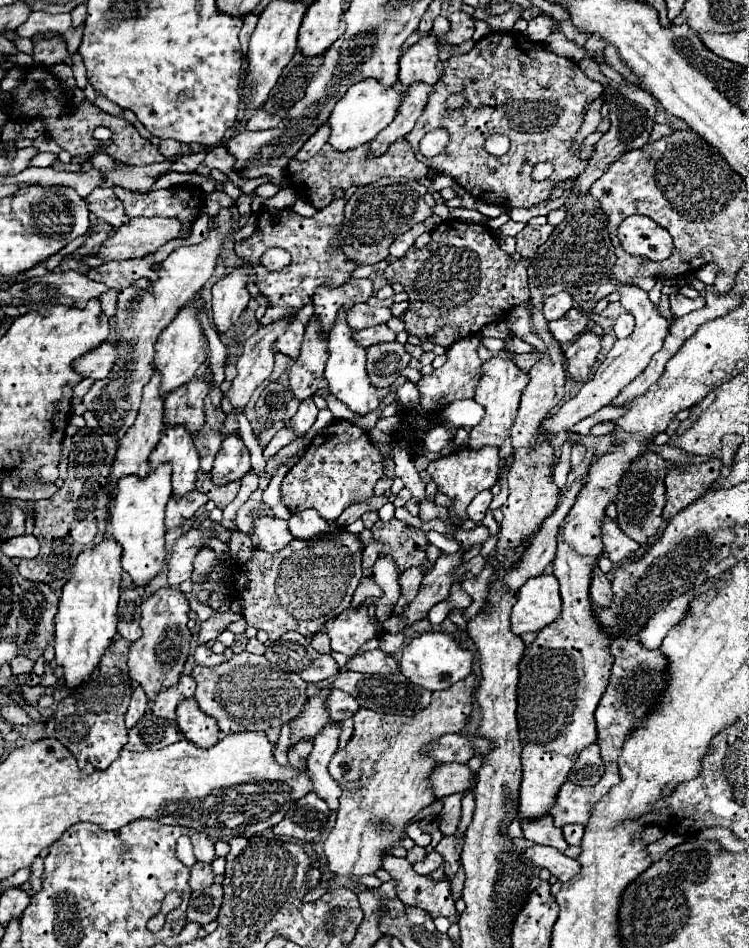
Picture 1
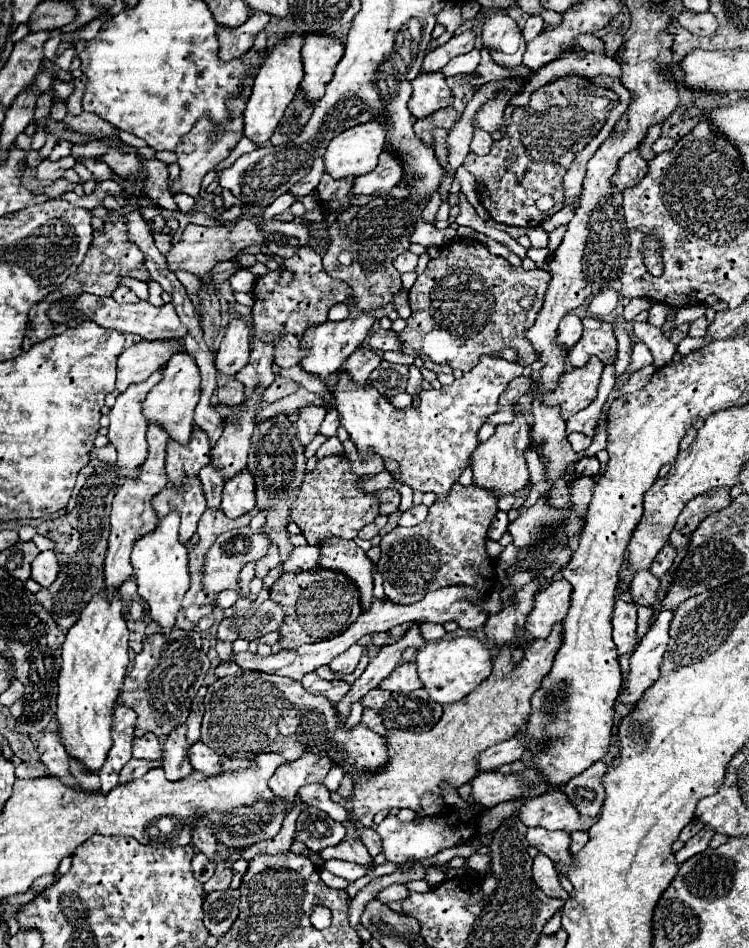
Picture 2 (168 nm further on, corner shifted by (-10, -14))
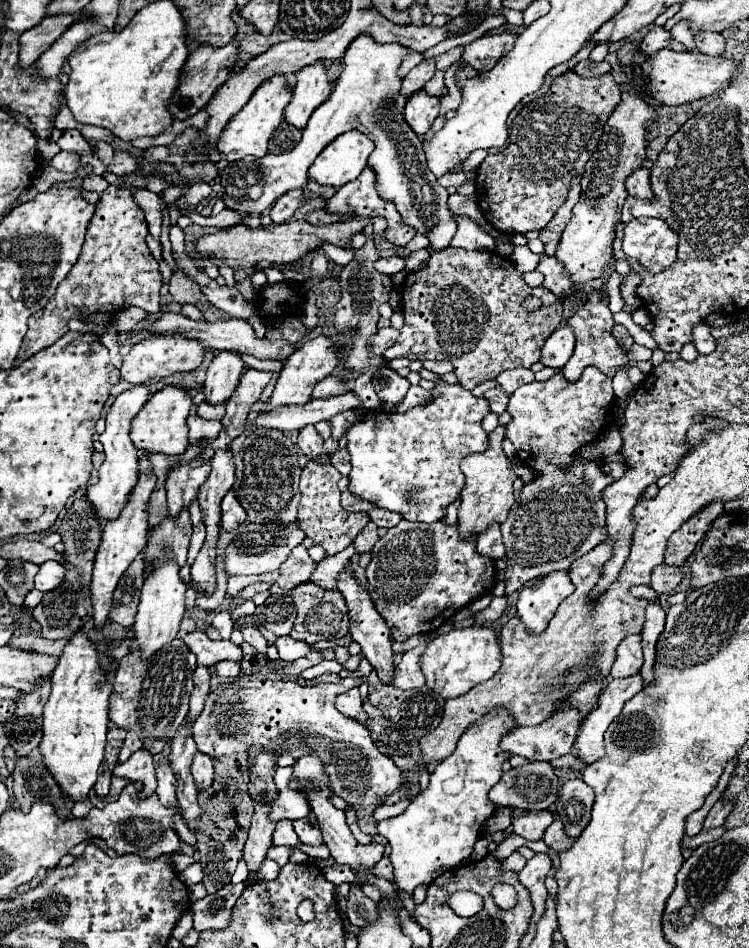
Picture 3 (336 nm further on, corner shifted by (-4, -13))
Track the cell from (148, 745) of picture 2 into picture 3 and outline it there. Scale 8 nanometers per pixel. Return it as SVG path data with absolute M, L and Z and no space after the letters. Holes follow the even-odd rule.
M135 751L125 763L117 763L113 775L127 777L129 781L141 781L145 785L143 795L151 795L157 787L155 783L155 765L153 755L149 751Z

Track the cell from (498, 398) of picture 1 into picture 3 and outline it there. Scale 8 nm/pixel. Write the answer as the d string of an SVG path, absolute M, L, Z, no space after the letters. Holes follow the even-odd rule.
M499 425L495 431L489 433L489 447L483 453L467 455L461 461L461 471L465 473L465 487L461 491L461 507L459 507L459 531L461 535L469 537L471 533L481 533L489 523L499 521L503 523L507 519L507 513L513 499L513 481L517 479L511 459L503 451L503 439L505 439L505 427Z

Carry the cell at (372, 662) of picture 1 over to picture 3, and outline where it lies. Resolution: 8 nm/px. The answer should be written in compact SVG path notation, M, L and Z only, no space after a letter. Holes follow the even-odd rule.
M425 645L415 647L401 657L401 661L395 665L391 685L399 687L399 689L417 689L417 687L425 685L425 677L419 667L419 657L421 657L423 649L425 649Z

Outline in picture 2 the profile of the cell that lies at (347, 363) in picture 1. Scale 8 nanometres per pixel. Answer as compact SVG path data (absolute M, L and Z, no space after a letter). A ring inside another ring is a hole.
M483 358L479 364L463 374L459 380L455 380L449 386L441 386L439 390L427 390L419 394L419 406L409 406L403 410L397 410L389 404L385 396L381 396L371 384L357 386L347 374L337 374L337 392L335 392L335 408L341 414L341 424L349 432L349 438L357 446L357 452L361 460L367 460L369 456L377 454L383 460L389 458L399 464L399 472L393 476L397 482L407 484L409 488L417 492L433 492L437 496L447 496L451 486L459 480L461 472L471 464L471 452L479 446L477 432L481 424L487 420L487 416L497 412L497 400L507 388L507 384L523 374L523 366L517 362L507 362L503 358Z

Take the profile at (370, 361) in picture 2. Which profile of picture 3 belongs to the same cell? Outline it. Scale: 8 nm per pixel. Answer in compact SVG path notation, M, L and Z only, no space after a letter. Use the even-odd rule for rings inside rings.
M329 375L325 379L321 379L321 383L317 383L317 387L313 389L313 397L333 397L333 395L343 395L349 391L347 381L343 381L339 375Z

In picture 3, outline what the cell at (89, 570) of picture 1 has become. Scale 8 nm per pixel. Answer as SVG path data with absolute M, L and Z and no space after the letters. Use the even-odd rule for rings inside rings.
M81 627L81 631L69 639L51 675L51 695L43 711L43 741L39 745L43 763L71 799L87 799L89 789L97 781L97 769L105 755L111 691L109 675L99 665L97 645L89 639L87 629Z

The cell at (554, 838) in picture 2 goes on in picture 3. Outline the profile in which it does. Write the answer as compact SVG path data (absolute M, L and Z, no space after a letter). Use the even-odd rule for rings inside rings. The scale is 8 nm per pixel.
M529 811L523 817L513 819L511 831L525 837L527 841L539 841L545 835L545 829L553 823L551 811Z

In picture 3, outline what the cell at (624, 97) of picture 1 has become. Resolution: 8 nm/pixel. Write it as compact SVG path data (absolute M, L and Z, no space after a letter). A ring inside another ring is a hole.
M639 167L637 171L629 173L625 179L625 187L627 193L637 197L637 199L647 199L651 195L651 187L649 187L649 169Z

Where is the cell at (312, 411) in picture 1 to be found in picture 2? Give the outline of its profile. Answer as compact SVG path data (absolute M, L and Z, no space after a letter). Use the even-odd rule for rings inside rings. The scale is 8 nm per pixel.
M329 408L327 416L325 416L323 424L321 424L321 434L337 436L337 430L339 430L339 412L335 408Z

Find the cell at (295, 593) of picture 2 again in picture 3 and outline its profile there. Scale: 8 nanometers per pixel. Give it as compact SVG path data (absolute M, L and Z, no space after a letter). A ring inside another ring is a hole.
M313 581L301 583L293 587L293 591L287 591L289 597L293 599L297 607L297 619L293 625L293 631L289 633L293 639L307 641L309 645L319 643L319 641L337 641L349 633L349 613L347 613L347 603L345 597L339 591L325 591Z

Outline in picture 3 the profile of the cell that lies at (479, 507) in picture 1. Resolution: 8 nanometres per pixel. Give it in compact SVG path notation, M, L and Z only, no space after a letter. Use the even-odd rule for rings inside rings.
M491 523L485 533L477 535L477 551L491 559L501 559L505 555L505 545L501 541L501 529L497 523Z

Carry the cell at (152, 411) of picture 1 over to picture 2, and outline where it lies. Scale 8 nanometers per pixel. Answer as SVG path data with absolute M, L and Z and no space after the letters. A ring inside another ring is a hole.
M149 424L147 430L147 442L149 442L149 456L141 468L139 480L125 480L125 484L117 490L115 500L113 500L113 508L111 508L111 532L109 532L109 550L105 556L105 592L107 598L111 598L121 584L131 578L133 574L133 566L129 562L129 554L133 544L155 530L157 526L157 516L153 510L153 496L159 494L165 486L167 486L167 474L165 474L165 446L167 446L167 432L163 432L159 426Z

